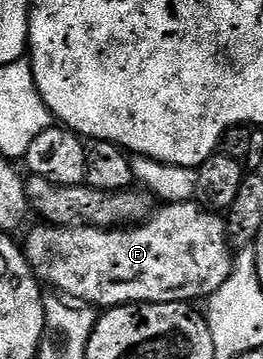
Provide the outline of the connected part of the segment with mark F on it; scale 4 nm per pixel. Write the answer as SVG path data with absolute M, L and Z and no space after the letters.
M196 201L171 202L160 207L162 210L150 213L144 222L134 225L132 228L102 228L100 226L51 226L48 224L37 224L33 231L23 241L25 258L29 261L29 267L46 287L54 286L58 295L69 300L76 300L81 304L88 304L93 308L112 308L115 306L127 306L139 302L187 302L192 303L193 298L208 299L214 294L231 276L233 271L234 251L231 249L230 239L227 237L227 222L220 213L202 208Z

